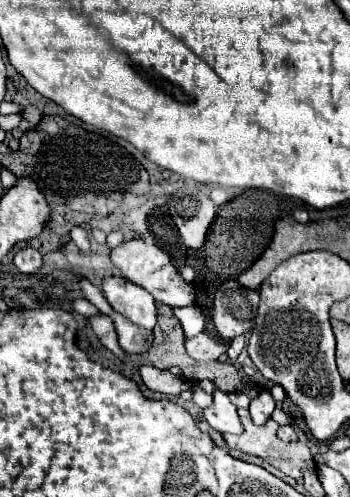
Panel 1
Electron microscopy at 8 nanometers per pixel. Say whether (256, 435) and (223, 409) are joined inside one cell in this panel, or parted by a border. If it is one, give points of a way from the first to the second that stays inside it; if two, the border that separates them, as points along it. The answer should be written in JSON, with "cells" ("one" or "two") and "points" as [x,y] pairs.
{"cells":"two","points":[[222,433],[236,434],[242,432],[242,424],[238,415],[238,409]]}

